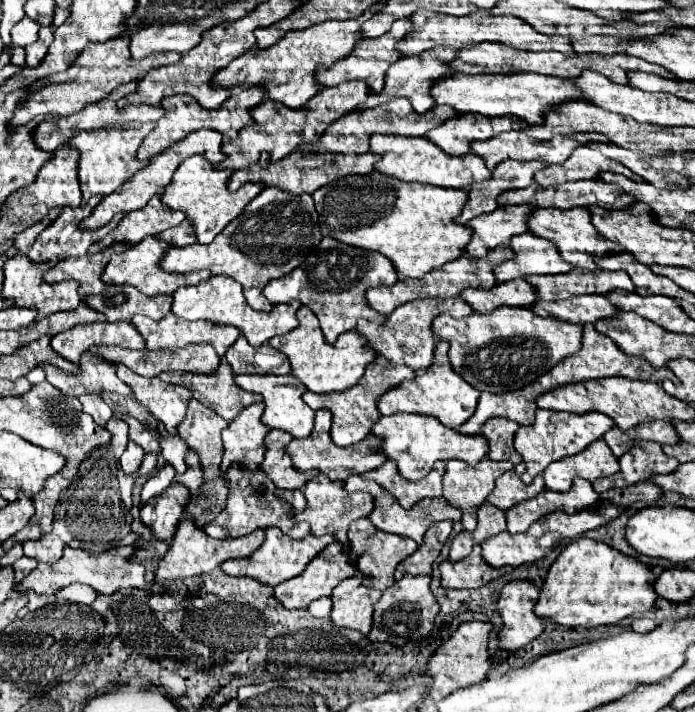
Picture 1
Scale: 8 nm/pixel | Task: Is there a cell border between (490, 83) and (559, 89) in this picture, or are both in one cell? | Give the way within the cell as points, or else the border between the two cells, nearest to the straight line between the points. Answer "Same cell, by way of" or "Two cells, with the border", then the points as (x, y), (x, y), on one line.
Same cell, by way of (525, 92)

